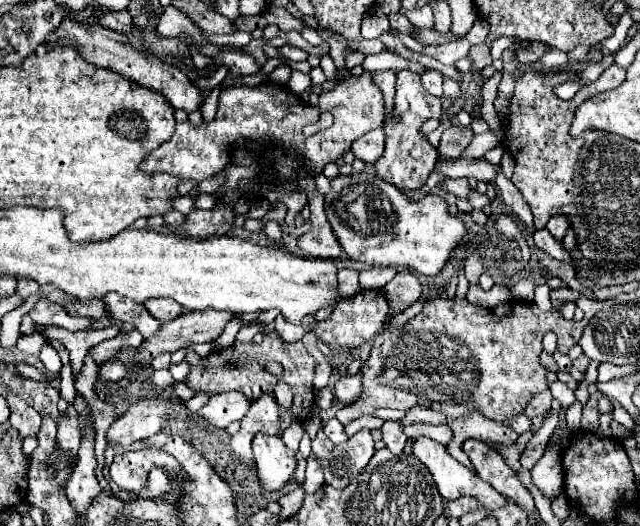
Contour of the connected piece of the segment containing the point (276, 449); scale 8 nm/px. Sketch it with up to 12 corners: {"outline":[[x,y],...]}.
{"outline":[[255,435],[265,491],[279,491],[297,467],[281,437]]}

